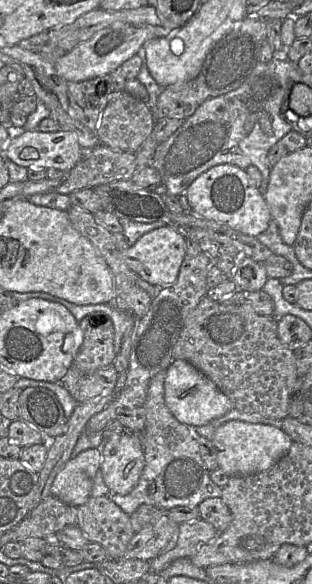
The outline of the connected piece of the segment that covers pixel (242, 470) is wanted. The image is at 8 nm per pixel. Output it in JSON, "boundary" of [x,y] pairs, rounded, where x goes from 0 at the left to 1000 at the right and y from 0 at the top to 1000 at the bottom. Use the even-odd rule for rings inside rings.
{"boundary":[[[740,719],[692,735],[679,757],[696,771],[702,800],[747,815],[817,812],[872,801],[926,774],[939,755],[897,733]]]}

